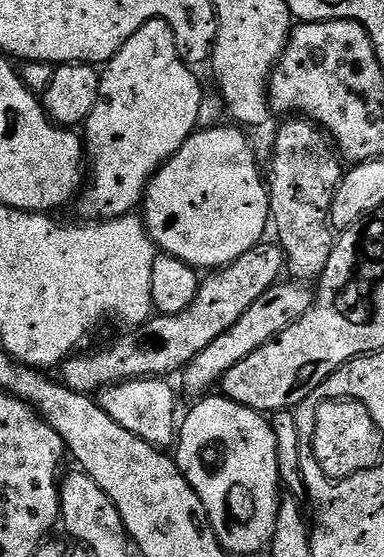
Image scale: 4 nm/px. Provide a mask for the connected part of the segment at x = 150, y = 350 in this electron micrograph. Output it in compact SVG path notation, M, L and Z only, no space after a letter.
M259 244L247 251L247 255L241 255L235 263L226 265L220 271L210 272L206 276L209 278L198 284L195 299L187 311L175 315L154 315L145 324L125 331L118 341L111 342L106 349L97 349L86 357L70 357L60 366L61 384L76 393L97 395L101 390L122 385L125 381L165 379L170 376L168 373L180 374L191 359L203 351L203 347L211 347L211 343L215 343L227 327L235 327L259 295L282 280L287 269L285 250L280 244L272 244Z

